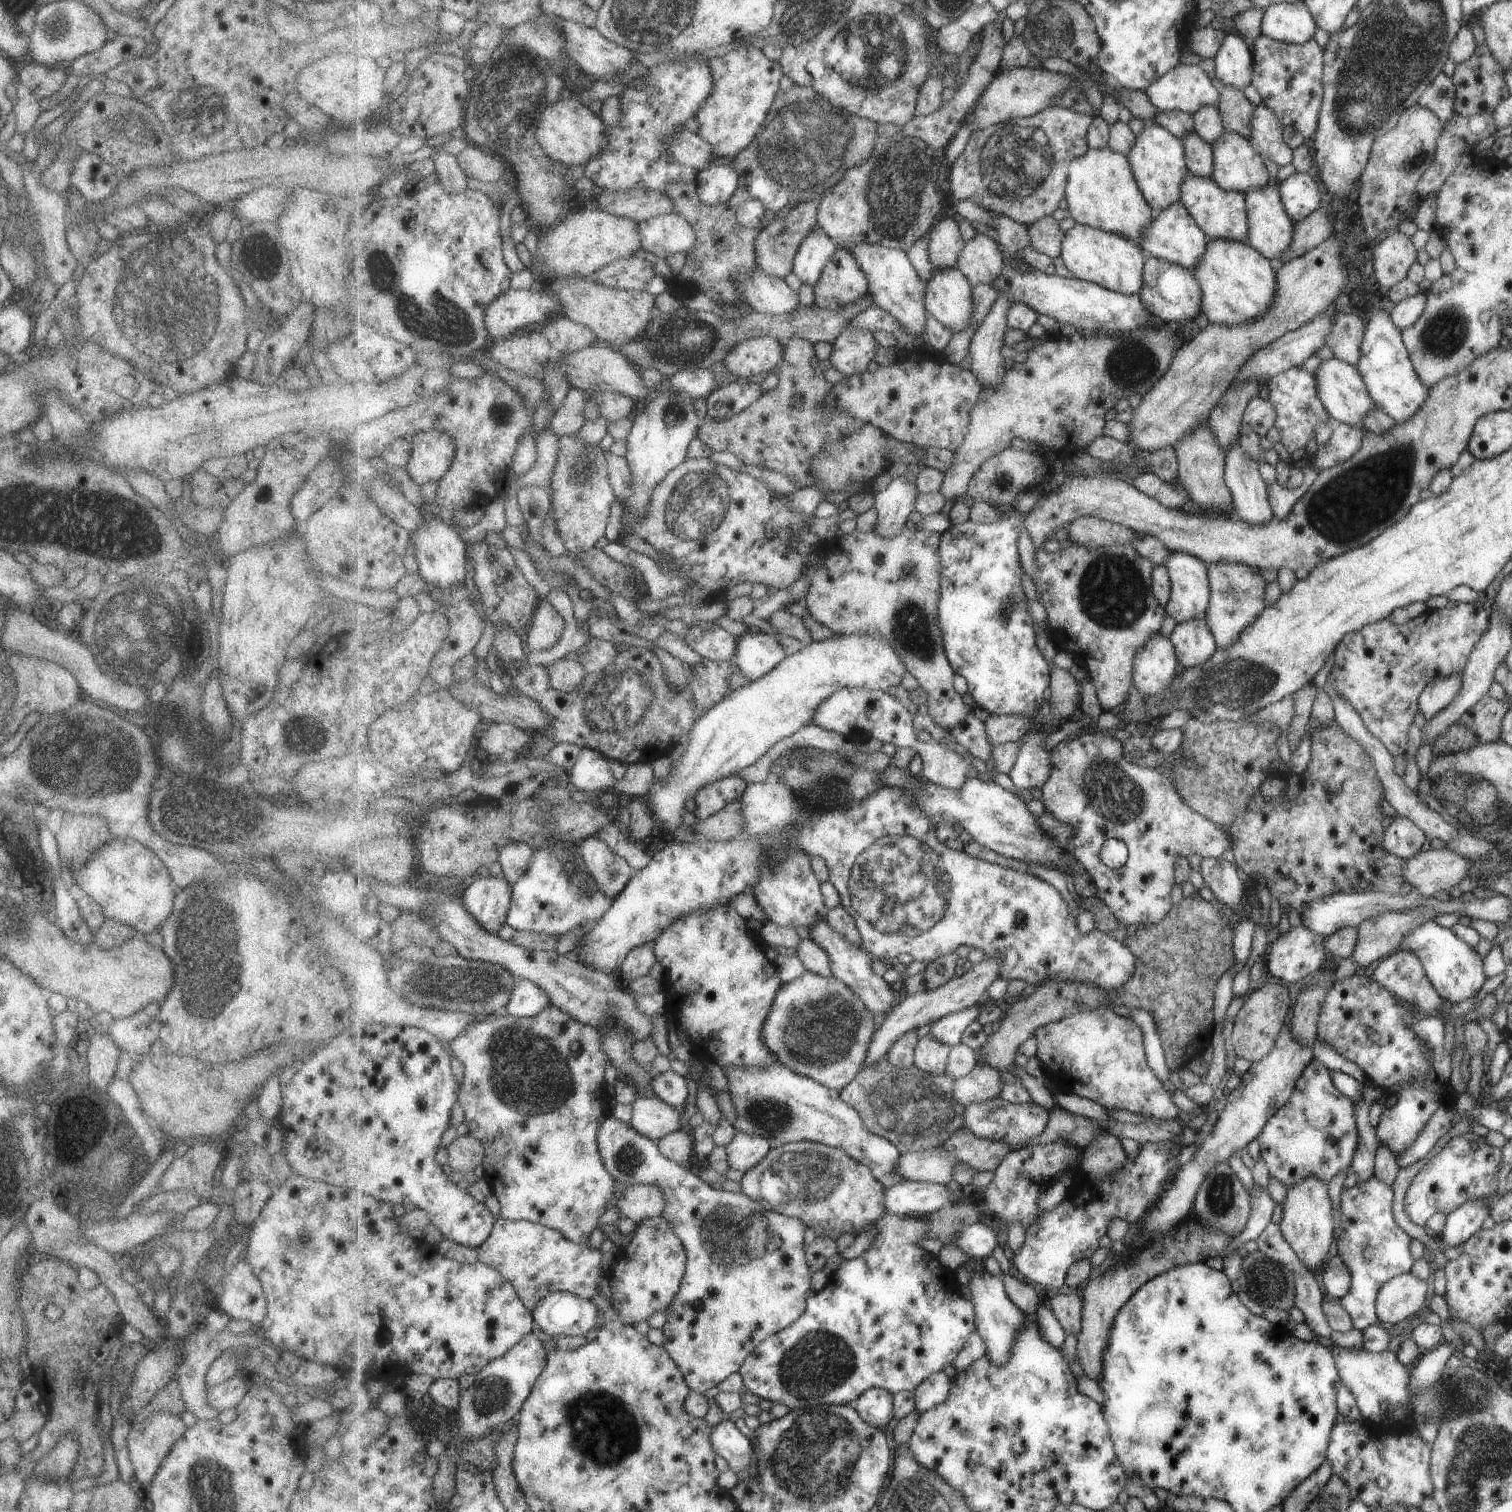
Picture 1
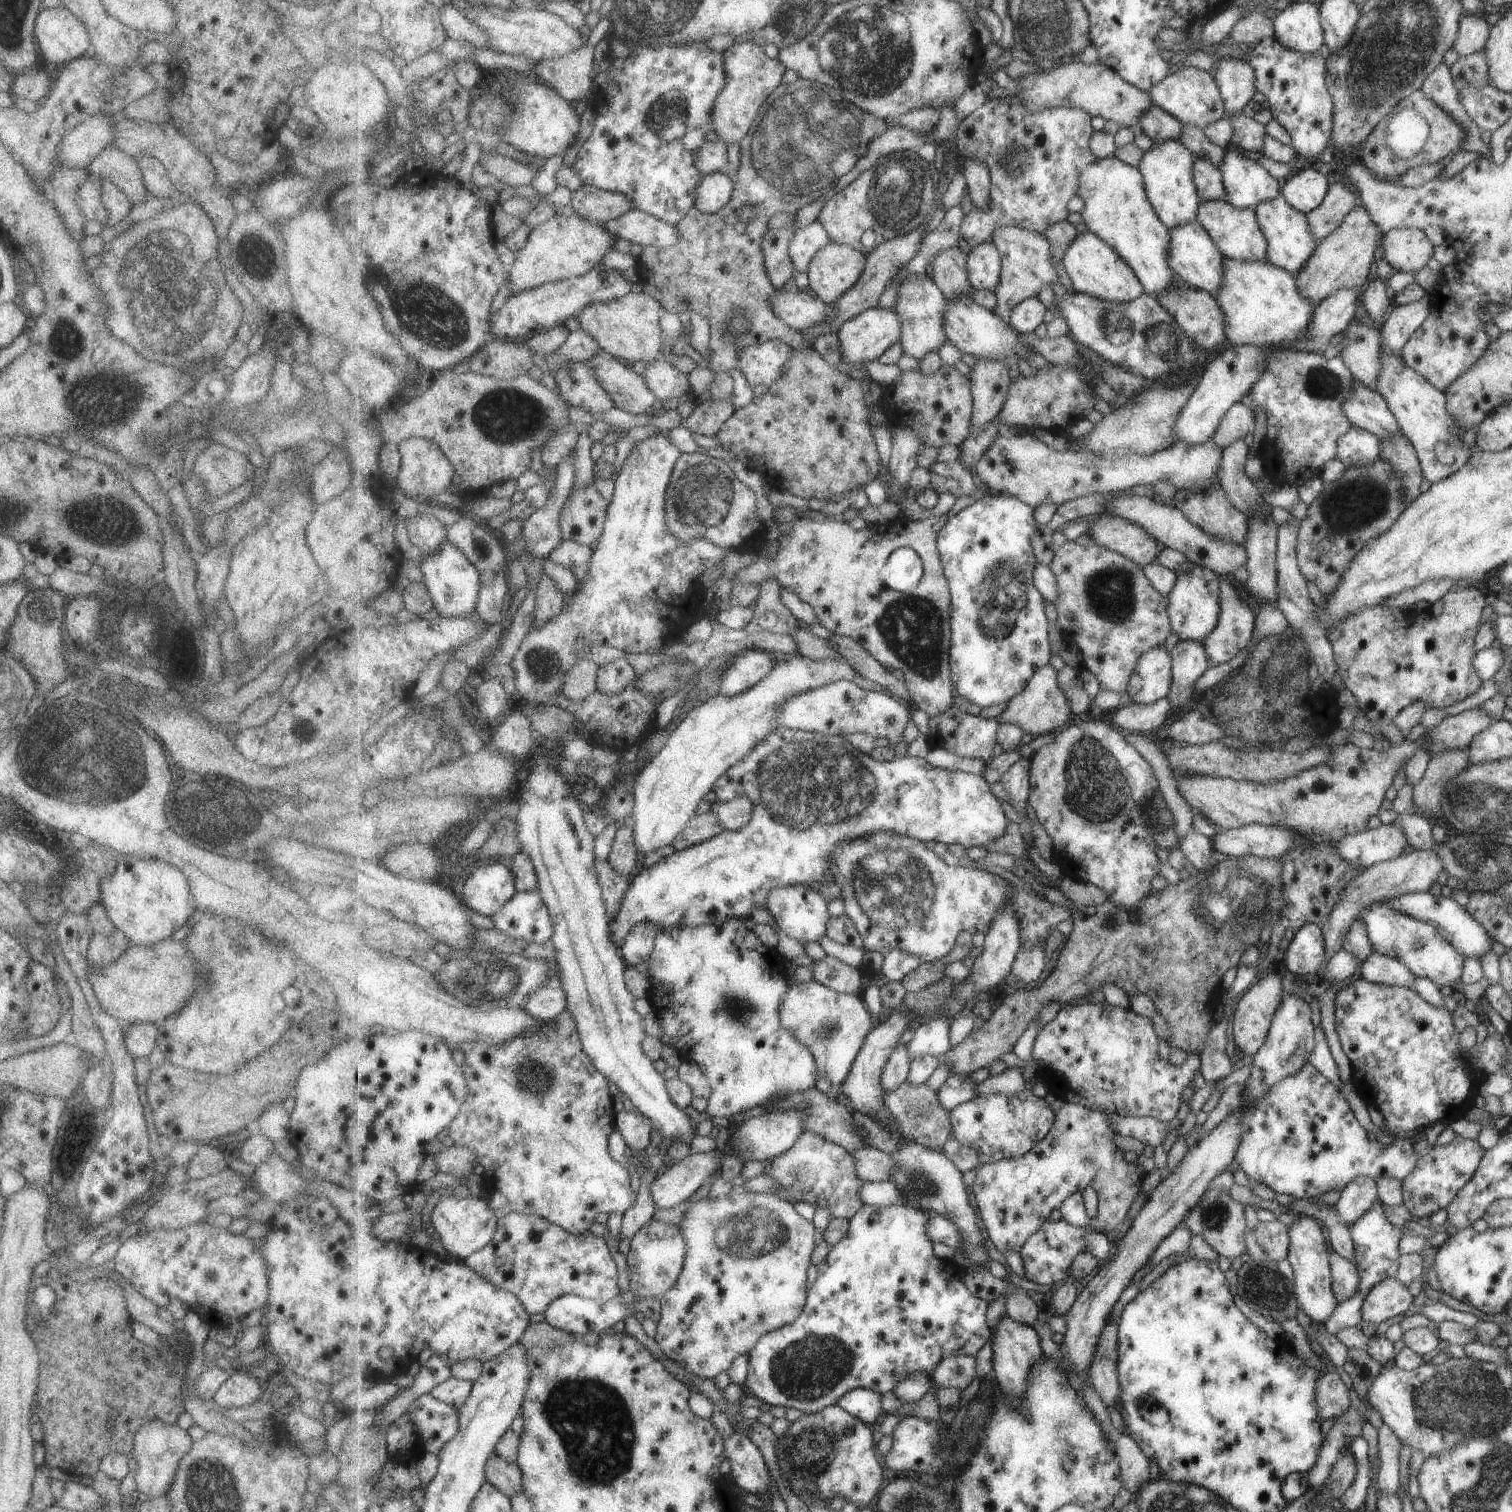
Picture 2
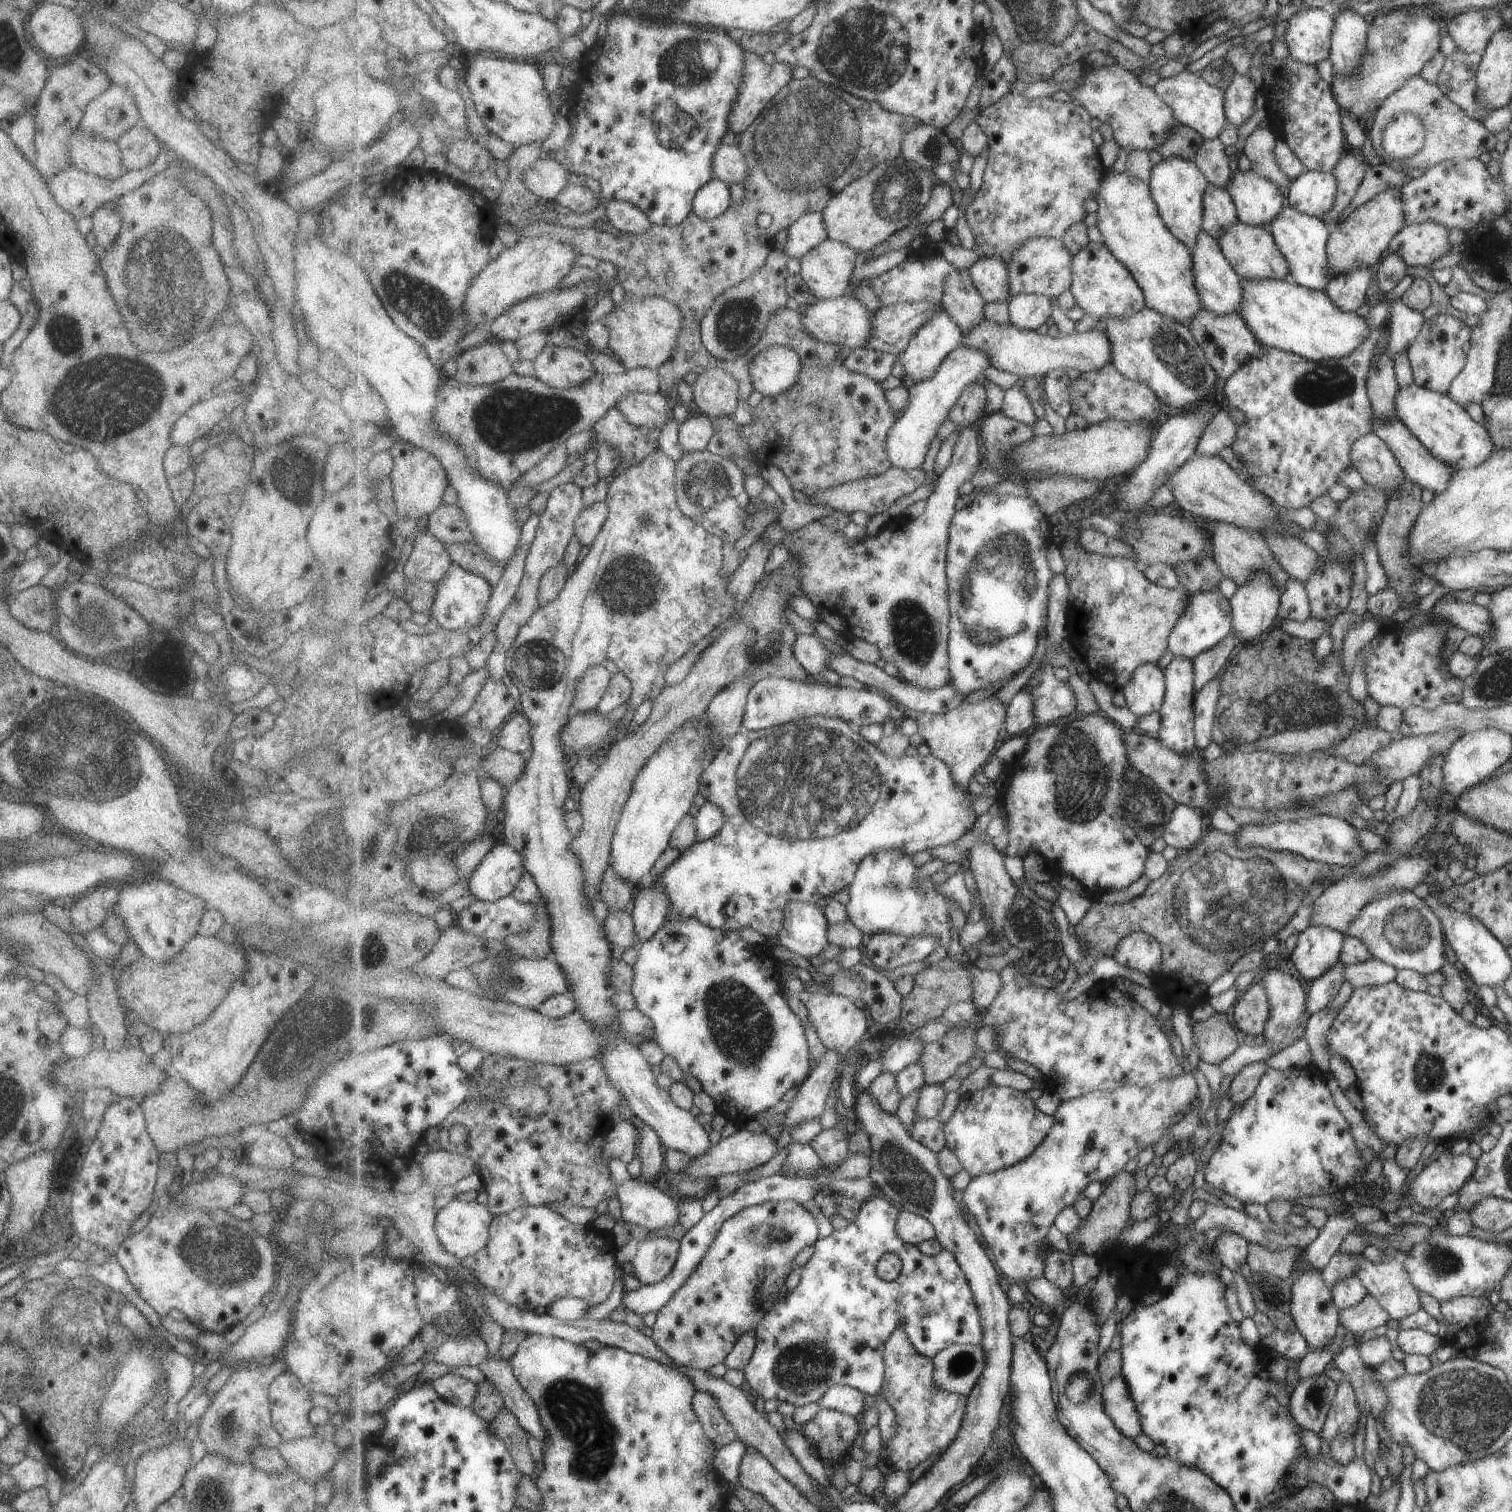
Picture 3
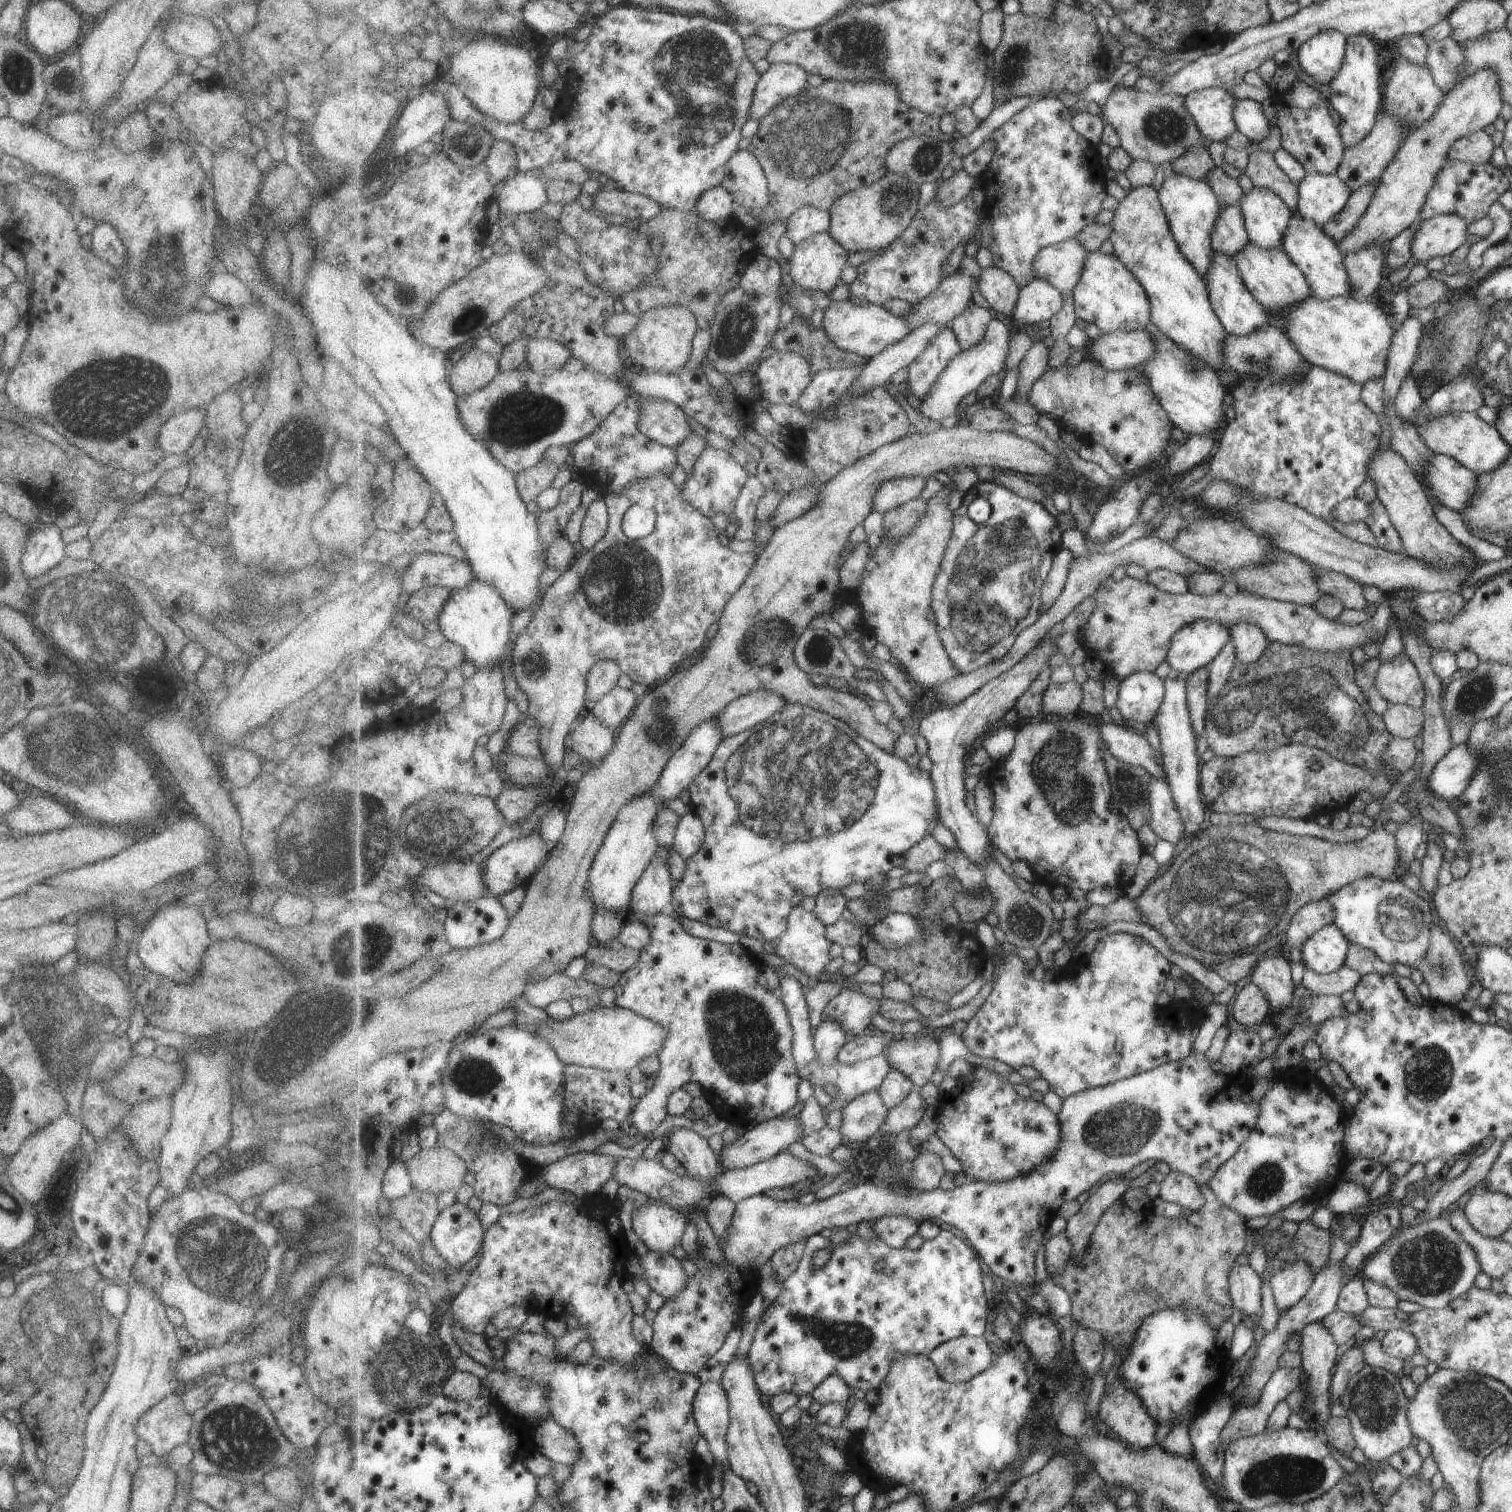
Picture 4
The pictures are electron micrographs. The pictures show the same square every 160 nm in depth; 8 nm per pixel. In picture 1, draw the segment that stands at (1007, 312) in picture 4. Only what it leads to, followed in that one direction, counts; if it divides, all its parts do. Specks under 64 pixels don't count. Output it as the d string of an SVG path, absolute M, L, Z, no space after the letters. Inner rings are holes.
M976 234L967 243L958 264L974 286L991 285L998 280L1006 265L998 242L988 234Z

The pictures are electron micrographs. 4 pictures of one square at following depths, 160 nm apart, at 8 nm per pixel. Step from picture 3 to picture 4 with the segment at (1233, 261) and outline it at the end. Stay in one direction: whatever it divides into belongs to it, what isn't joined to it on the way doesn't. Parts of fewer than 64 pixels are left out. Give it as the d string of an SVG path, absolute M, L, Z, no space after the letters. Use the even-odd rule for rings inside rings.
M1248 242L1239 253L1233 256L1237 267L1241 271L1242 280L1249 287L1258 302L1265 305L1273 315L1274 320L1280 320L1286 311L1289 311L1296 303L1312 295L1309 281L1305 273L1290 260L1289 253L1281 247L1262 248L1256 243Z

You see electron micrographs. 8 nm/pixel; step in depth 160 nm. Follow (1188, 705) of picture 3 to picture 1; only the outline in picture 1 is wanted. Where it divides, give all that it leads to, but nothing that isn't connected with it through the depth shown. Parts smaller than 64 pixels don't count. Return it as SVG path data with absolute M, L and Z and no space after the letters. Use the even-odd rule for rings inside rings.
M1204 619L1179 622L1170 640L1176 645L1177 656L1184 669L1204 664L1218 647Z

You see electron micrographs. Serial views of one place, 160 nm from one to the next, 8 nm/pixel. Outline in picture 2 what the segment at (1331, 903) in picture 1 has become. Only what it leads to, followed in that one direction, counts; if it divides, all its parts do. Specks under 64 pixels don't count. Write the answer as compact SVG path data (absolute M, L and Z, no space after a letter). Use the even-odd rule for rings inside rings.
M1426 891L1425 893L1404 893L1387 901L1374 902L1392 907L1394 910L1414 917L1416 920L1424 921L1434 925L1434 928L1443 936L1448 938L1458 950L1465 956L1478 957L1493 950L1492 938L1487 930L1469 913L1462 908L1454 899L1443 896L1437 898Z

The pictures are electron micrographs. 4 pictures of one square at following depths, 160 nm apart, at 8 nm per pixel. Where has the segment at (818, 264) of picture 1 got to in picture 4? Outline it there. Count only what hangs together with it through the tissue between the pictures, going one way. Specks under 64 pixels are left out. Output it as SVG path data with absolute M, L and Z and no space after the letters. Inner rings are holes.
M806 205L787 222L787 233L799 245L811 236L830 231L832 223L831 211Z

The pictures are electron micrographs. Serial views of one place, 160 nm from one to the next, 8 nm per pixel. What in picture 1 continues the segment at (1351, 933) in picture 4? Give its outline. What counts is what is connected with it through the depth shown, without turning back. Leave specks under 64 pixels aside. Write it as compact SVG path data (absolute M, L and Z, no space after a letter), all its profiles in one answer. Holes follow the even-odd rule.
M1433 921L1424 923L1408 933L1398 947L1419 956L1429 979L1448 1006L1476 996L1487 979L1484 962L1478 952L1454 934L1450 928L1441 927Z

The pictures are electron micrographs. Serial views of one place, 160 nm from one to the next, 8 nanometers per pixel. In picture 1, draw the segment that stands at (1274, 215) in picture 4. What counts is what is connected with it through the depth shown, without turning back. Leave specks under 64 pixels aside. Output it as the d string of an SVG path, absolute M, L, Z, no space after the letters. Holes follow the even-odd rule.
M1237 132L1222 133L1212 148L1211 176L1223 189L1244 193L1246 189L1260 188L1275 180L1268 174L1252 140Z

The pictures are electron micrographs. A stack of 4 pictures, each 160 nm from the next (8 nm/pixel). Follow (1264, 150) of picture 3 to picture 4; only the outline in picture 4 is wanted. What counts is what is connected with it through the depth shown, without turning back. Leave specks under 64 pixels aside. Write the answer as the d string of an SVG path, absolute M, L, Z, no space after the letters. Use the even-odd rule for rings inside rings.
M1266 150L1249 152L1249 166L1244 174L1250 177L1254 187L1272 189L1287 205L1292 212L1296 212L1298 202L1298 184L1283 171L1276 161L1276 156Z

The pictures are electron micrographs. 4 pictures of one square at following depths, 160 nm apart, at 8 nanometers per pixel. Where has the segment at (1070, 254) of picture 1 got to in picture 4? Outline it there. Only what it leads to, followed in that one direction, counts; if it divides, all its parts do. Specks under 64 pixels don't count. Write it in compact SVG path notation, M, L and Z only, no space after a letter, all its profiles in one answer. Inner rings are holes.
M1093 252L1087 260L1082 280L1074 290L1079 317L1096 324L1104 333L1141 331L1153 327L1153 306L1142 281L1115 253Z

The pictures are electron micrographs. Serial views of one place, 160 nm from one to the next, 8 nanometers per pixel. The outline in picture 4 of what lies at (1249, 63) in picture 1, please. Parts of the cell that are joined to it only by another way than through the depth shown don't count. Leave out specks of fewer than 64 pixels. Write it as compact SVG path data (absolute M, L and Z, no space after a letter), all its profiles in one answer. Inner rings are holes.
M1235 99L1233 108L1234 122L1237 130L1249 140L1259 140L1261 142L1265 137L1270 136L1270 124L1263 106L1252 99Z

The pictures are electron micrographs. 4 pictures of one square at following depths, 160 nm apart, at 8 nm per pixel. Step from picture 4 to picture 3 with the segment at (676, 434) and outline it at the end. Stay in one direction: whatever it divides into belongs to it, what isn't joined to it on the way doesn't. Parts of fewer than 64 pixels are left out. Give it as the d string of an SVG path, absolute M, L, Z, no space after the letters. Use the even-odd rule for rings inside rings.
M633 392L621 398L617 406L632 424L647 430L663 430L669 420L674 418L673 410L670 412L670 398L663 392Z

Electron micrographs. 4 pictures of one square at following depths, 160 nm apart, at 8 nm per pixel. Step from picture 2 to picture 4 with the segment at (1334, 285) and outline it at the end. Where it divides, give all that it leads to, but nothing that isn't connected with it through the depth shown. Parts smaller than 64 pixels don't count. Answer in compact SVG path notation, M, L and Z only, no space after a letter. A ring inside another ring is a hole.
M1487 66L1477 70L1456 83L1456 86L1445 94L1431 119L1424 121L1421 128L1403 142L1391 163L1382 171L1366 212L1357 220L1355 228L1337 242L1341 252L1358 252L1369 245L1382 247L1412 226L1420 216L1433 184L1436 183L1438 171L1445 166L1452 143L1492 124L1499 117L1503 104L1499 76L1493 68Z

